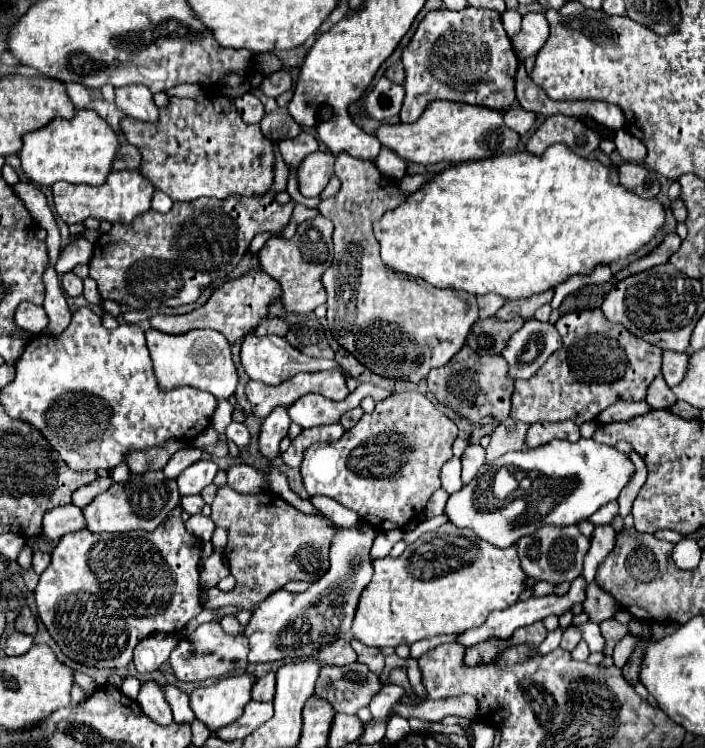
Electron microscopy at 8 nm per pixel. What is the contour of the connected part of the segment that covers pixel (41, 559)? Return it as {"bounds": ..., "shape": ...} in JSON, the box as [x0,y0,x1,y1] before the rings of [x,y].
{"bounds":[33,552,51,574],"shape":[[[35,552],[33,554],[33,570],[37,574],[41,574],[49,566],[49,562],[51,562],[51,554],[49,552]]]}

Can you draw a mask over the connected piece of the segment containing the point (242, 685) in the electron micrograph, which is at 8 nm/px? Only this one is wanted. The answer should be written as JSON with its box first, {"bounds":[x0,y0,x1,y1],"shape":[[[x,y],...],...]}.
{"bounds":[191,670,257,732],"shape":[[[243,670],[221,678],[211,686],[199,686],[191,692],[191,708],[195,716],[215,732],[243,714],[245,704],[251,700],[255,682],[257,678]]]}

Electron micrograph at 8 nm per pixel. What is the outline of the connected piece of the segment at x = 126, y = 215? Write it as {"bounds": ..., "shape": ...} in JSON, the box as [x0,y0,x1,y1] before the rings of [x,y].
{"bounds":[53,170,153,224],"shape":[[[123,170],[123,172],[111,172],[101,186],[87,186],[87,184],[67,184],[57,182],[53,184],[53,204],[57,214],[67,222],[83,222],[85,218],[93,216],[97,220],[109,220],[109,222],[125,222],[131,224],[131,220],[151,208],[151,196],[153,186],[147,178],[143,178],[137,170]]]}

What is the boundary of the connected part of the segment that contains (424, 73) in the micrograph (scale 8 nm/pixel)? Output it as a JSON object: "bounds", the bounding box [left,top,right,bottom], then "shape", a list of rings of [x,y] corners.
{"bounds":[399,6,519,122],"shape":[[[471,6],[461,12],[447,8],[429,12],[417,26],[407,48],[403,48],[403,66],[407,94],[399,114],[401,122],[419,120],[433,100],[477,104],[501,112],[511,108],[515,100],[513,82],[519,60],[499,12]]]}

